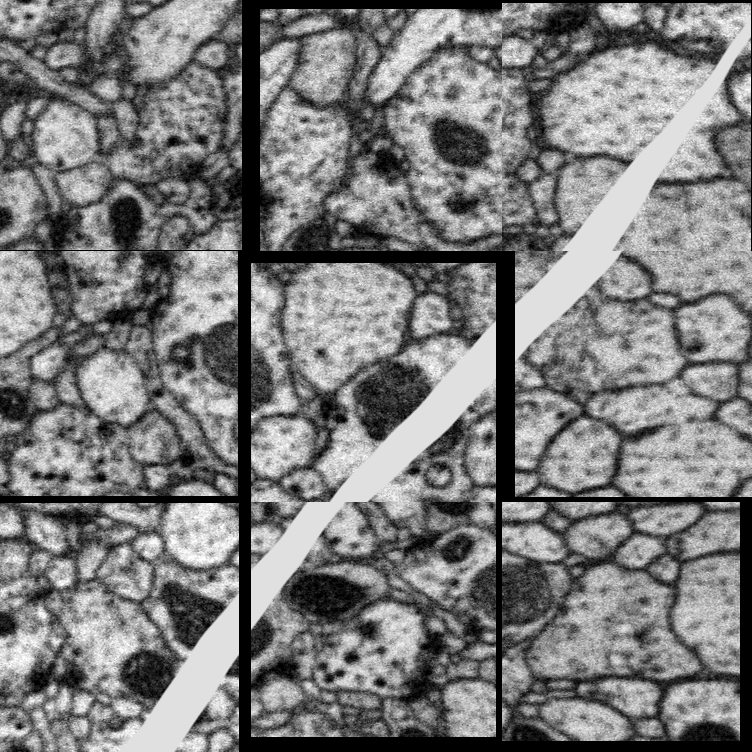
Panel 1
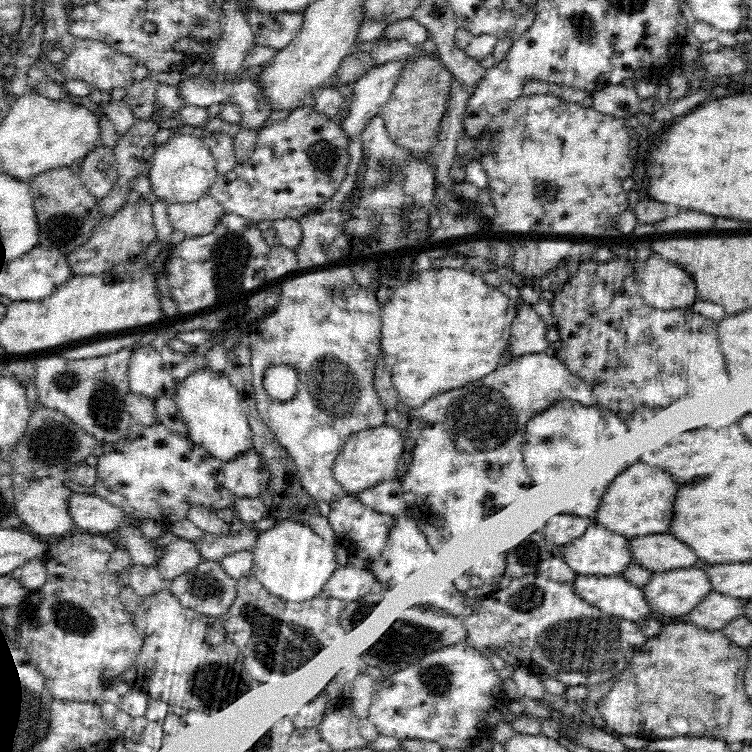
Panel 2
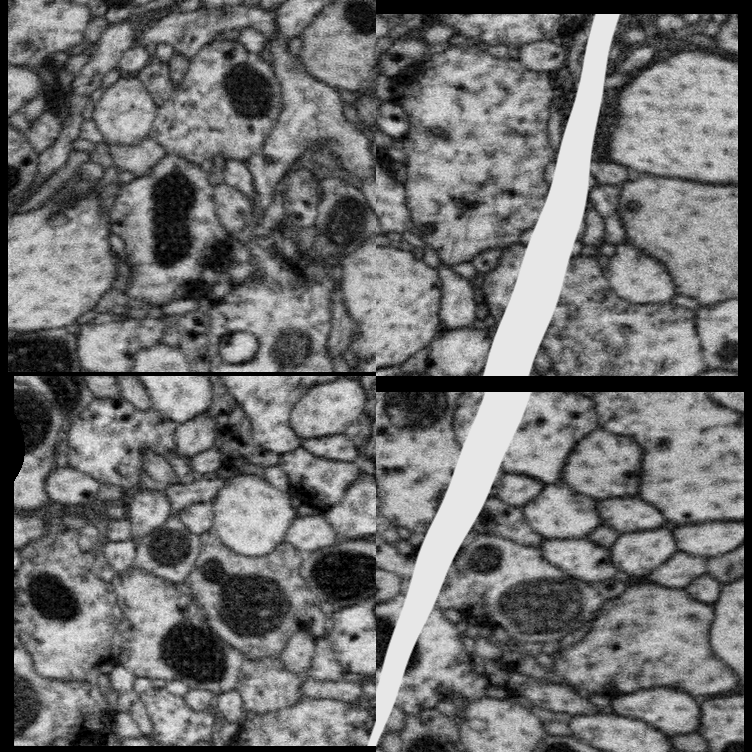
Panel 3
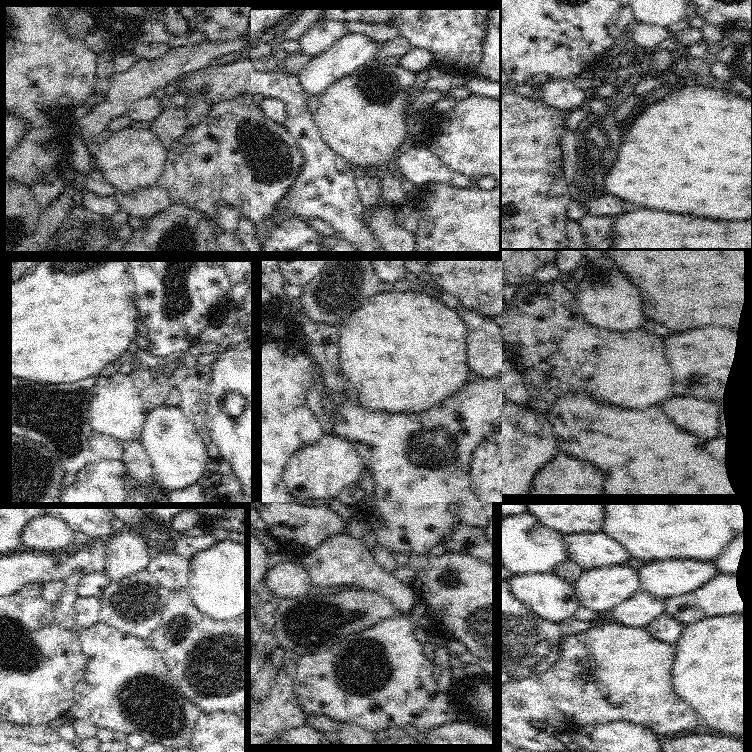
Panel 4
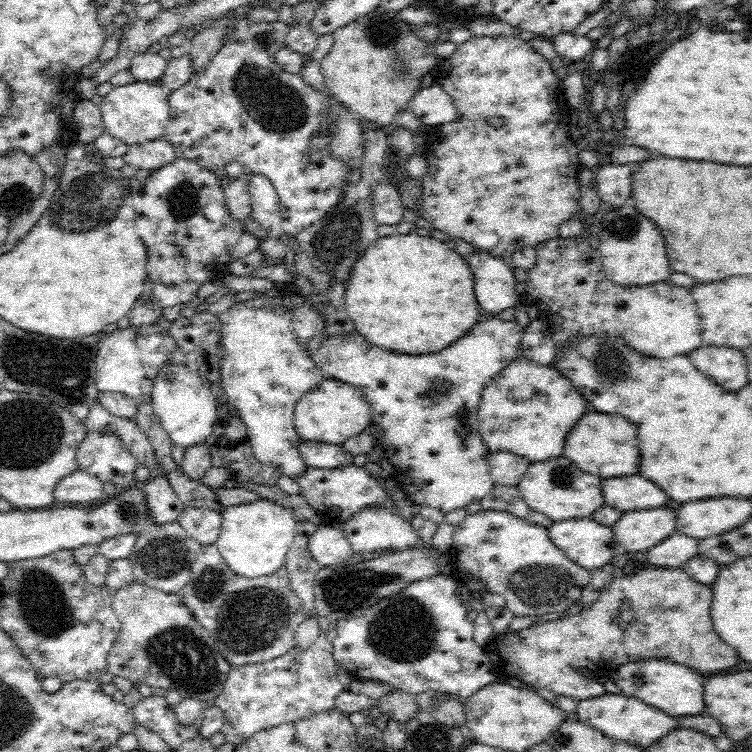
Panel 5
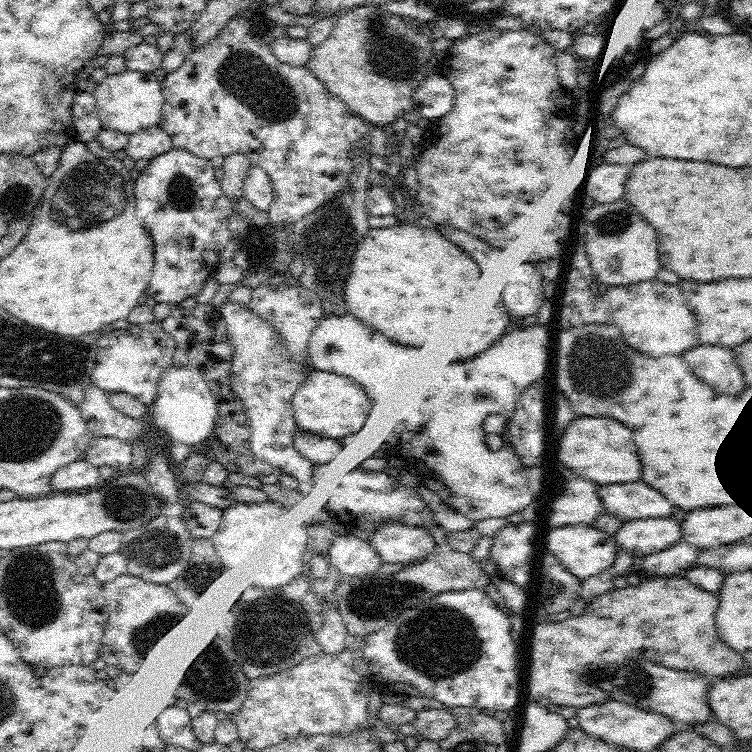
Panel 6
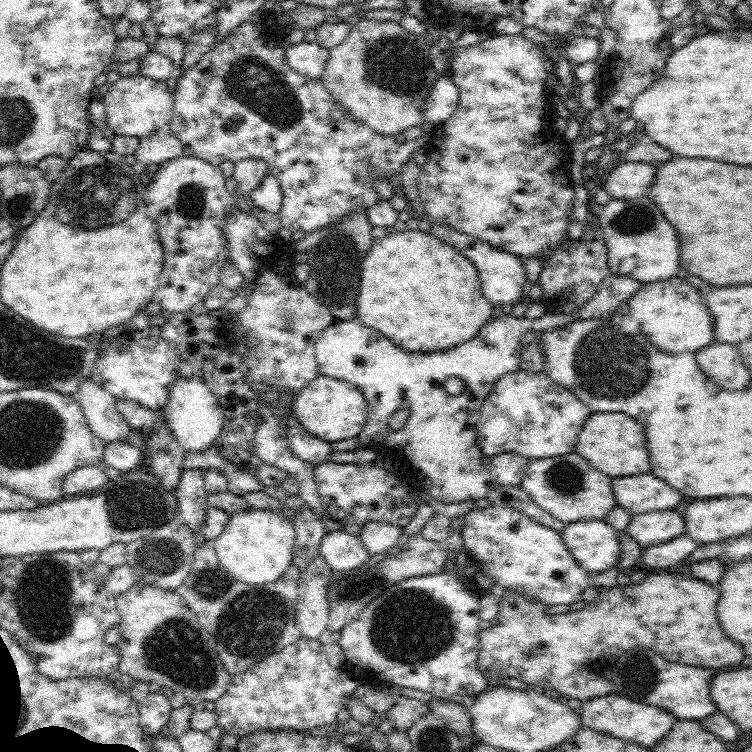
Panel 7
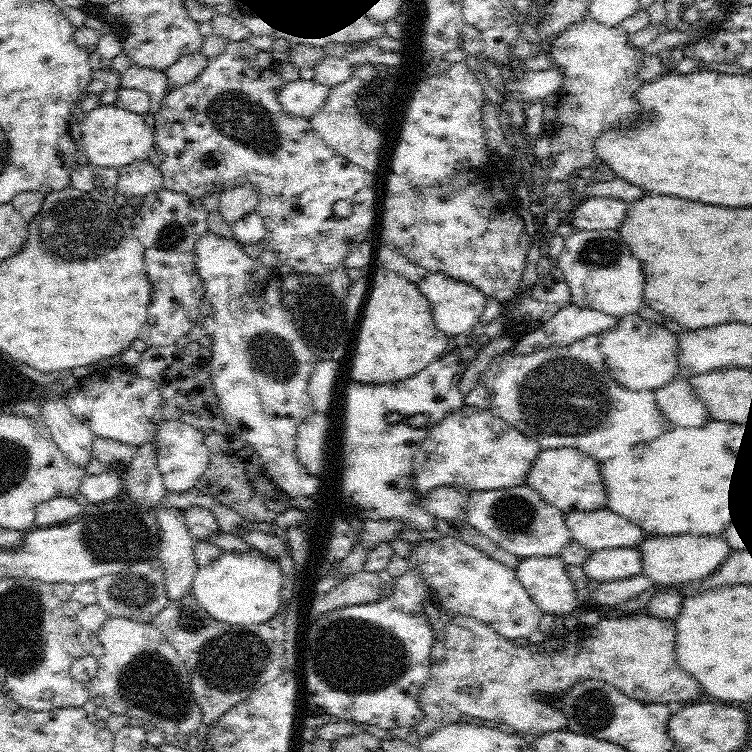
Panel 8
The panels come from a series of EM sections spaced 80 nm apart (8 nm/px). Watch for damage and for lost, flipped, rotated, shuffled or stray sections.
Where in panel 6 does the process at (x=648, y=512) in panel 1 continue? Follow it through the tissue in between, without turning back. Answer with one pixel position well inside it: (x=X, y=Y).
(x=709, y=528)

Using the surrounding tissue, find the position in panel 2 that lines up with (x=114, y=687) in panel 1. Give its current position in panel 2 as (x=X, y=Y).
(x=187, y=696)

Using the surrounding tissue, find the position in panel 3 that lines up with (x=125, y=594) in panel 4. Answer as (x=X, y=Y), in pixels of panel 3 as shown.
(x=156, y=540)

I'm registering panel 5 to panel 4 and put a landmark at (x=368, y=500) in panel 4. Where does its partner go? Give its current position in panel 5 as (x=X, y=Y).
(x=377, y=445)

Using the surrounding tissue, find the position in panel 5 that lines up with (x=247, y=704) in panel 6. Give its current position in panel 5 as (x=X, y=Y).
(x=227, y=694)

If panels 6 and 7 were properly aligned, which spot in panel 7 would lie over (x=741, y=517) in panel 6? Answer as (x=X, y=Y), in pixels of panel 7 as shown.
(x=738, y=508)

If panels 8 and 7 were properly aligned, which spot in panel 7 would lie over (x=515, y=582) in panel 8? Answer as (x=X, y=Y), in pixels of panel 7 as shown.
(x=566, y=547)

